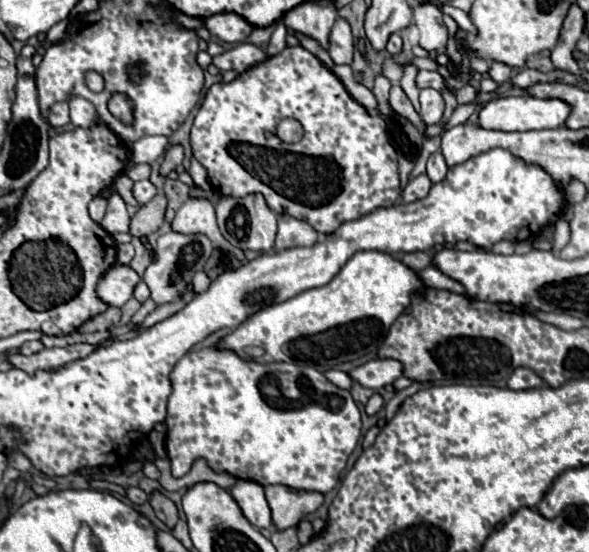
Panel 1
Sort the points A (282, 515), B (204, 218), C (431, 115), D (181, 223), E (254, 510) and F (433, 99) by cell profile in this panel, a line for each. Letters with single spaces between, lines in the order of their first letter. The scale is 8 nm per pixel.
A
B D
C F
E

